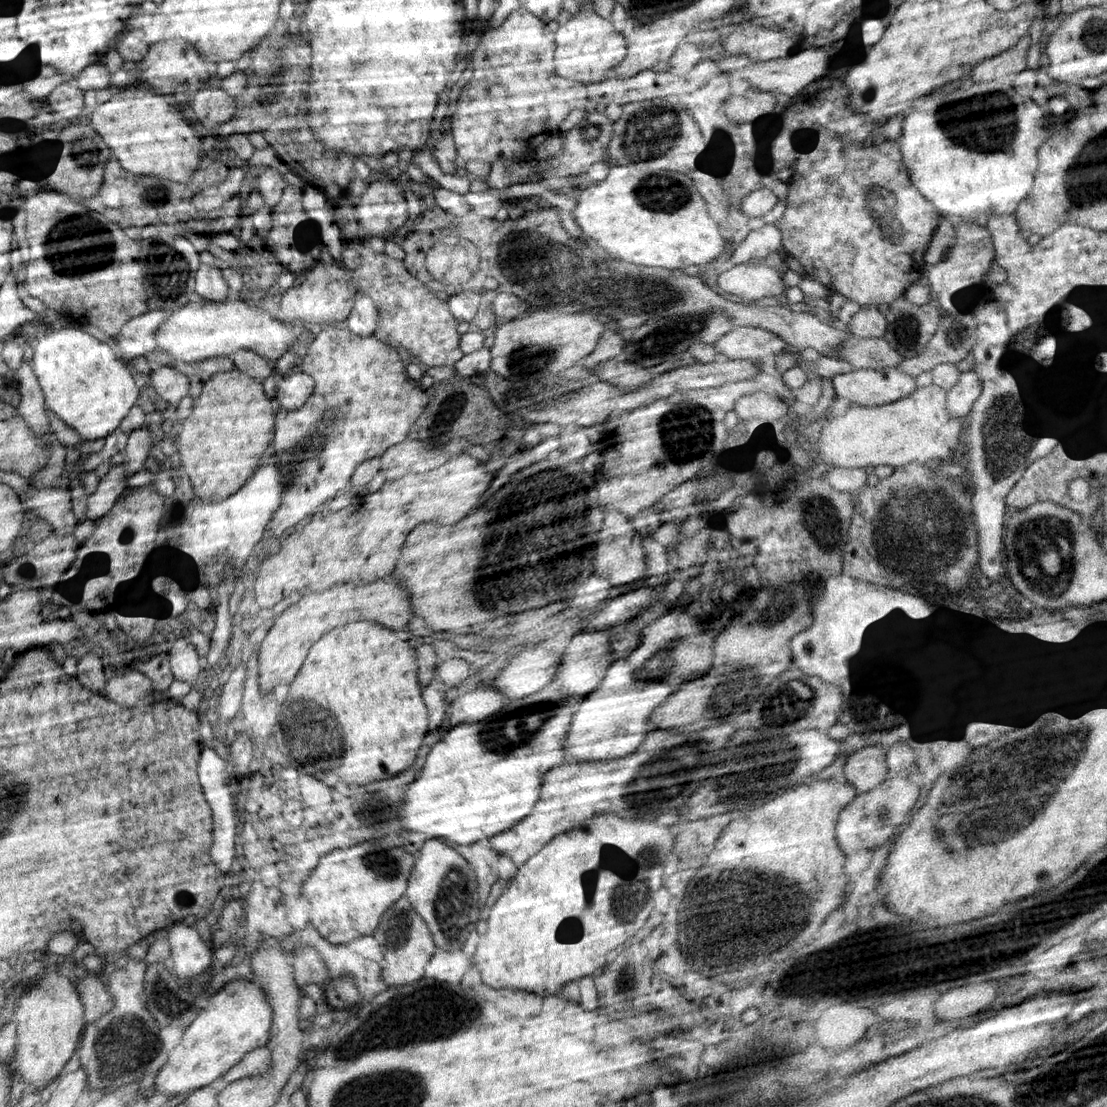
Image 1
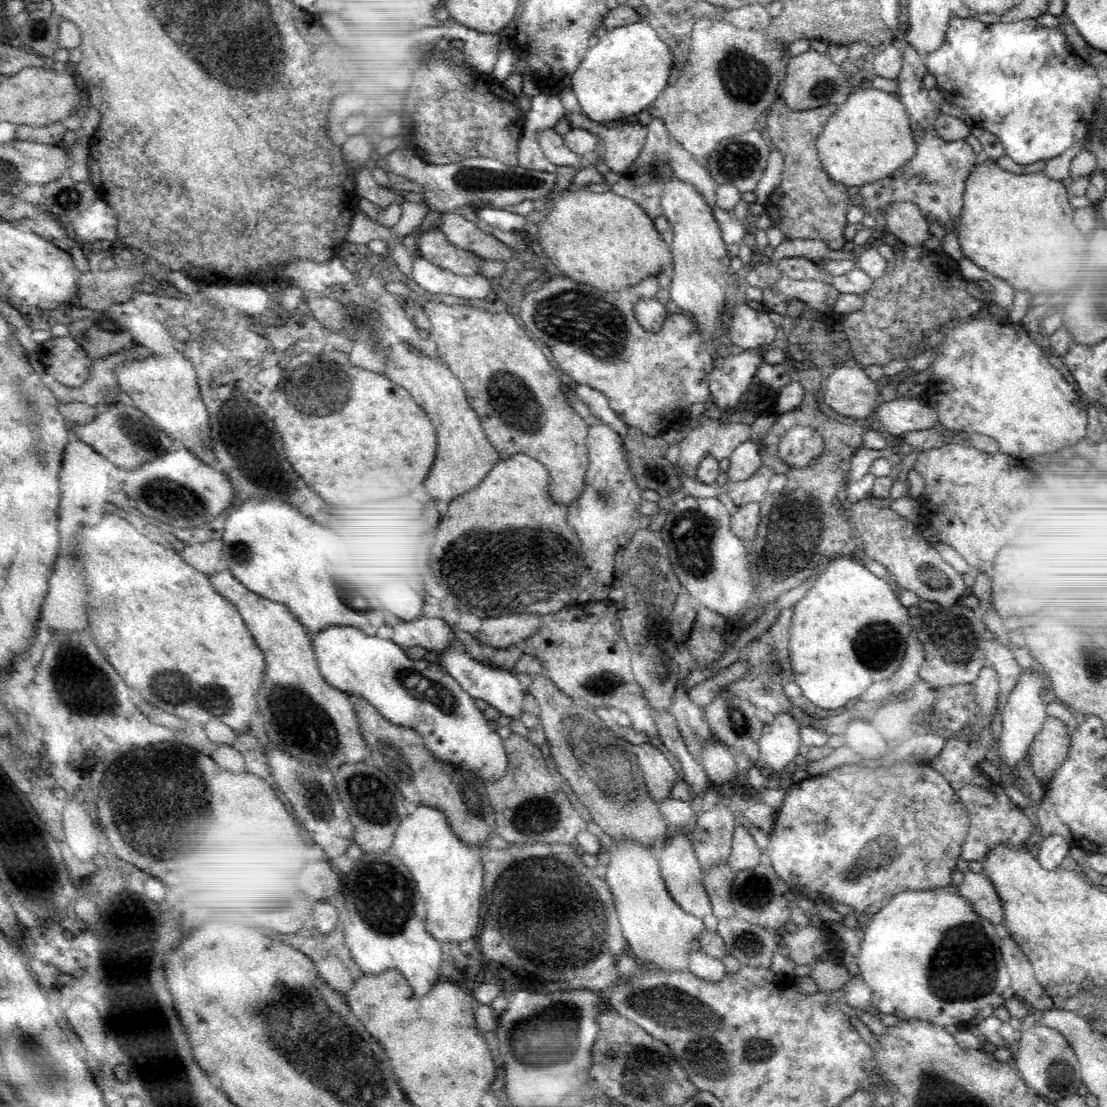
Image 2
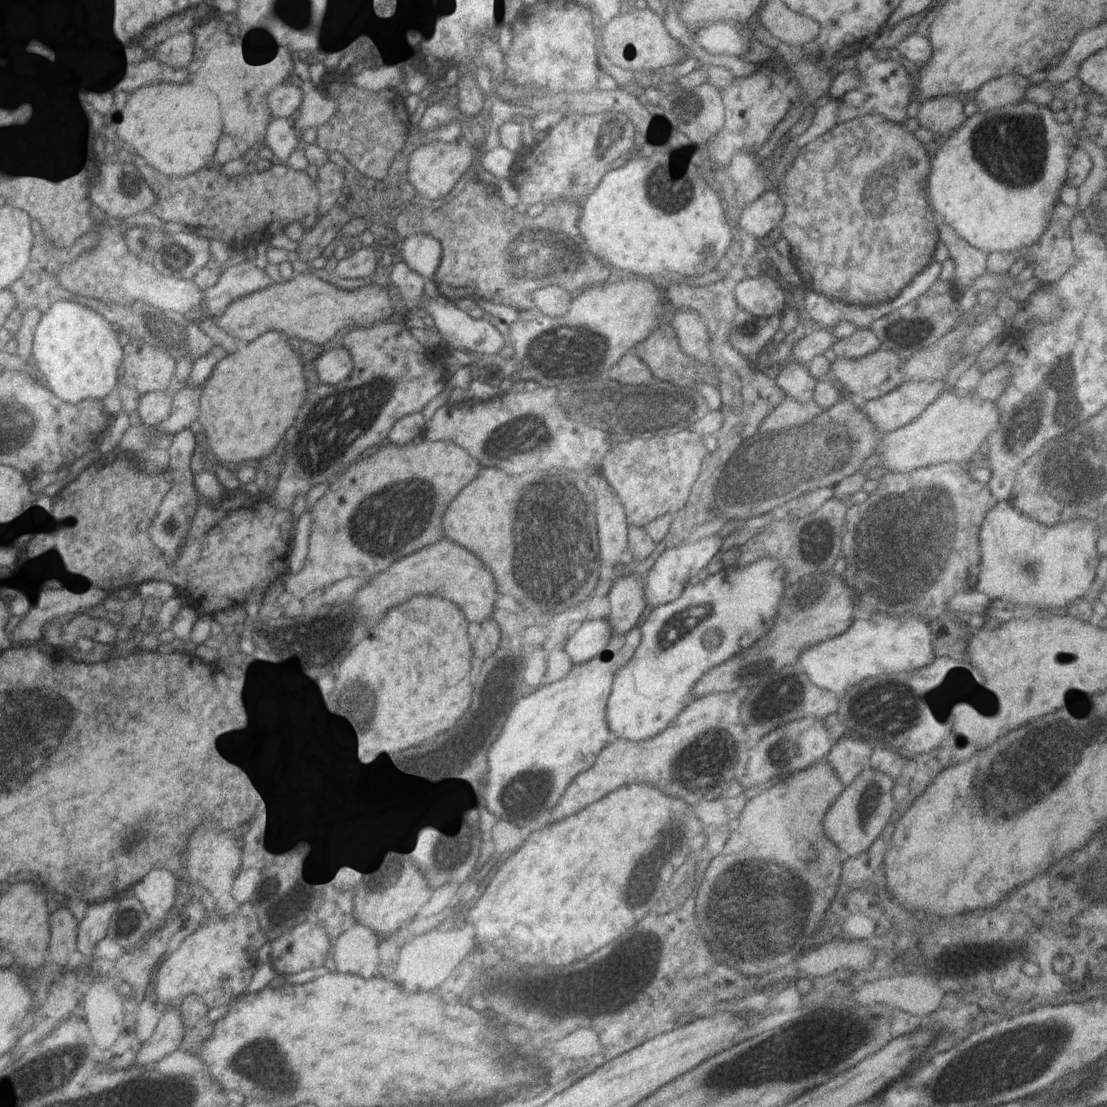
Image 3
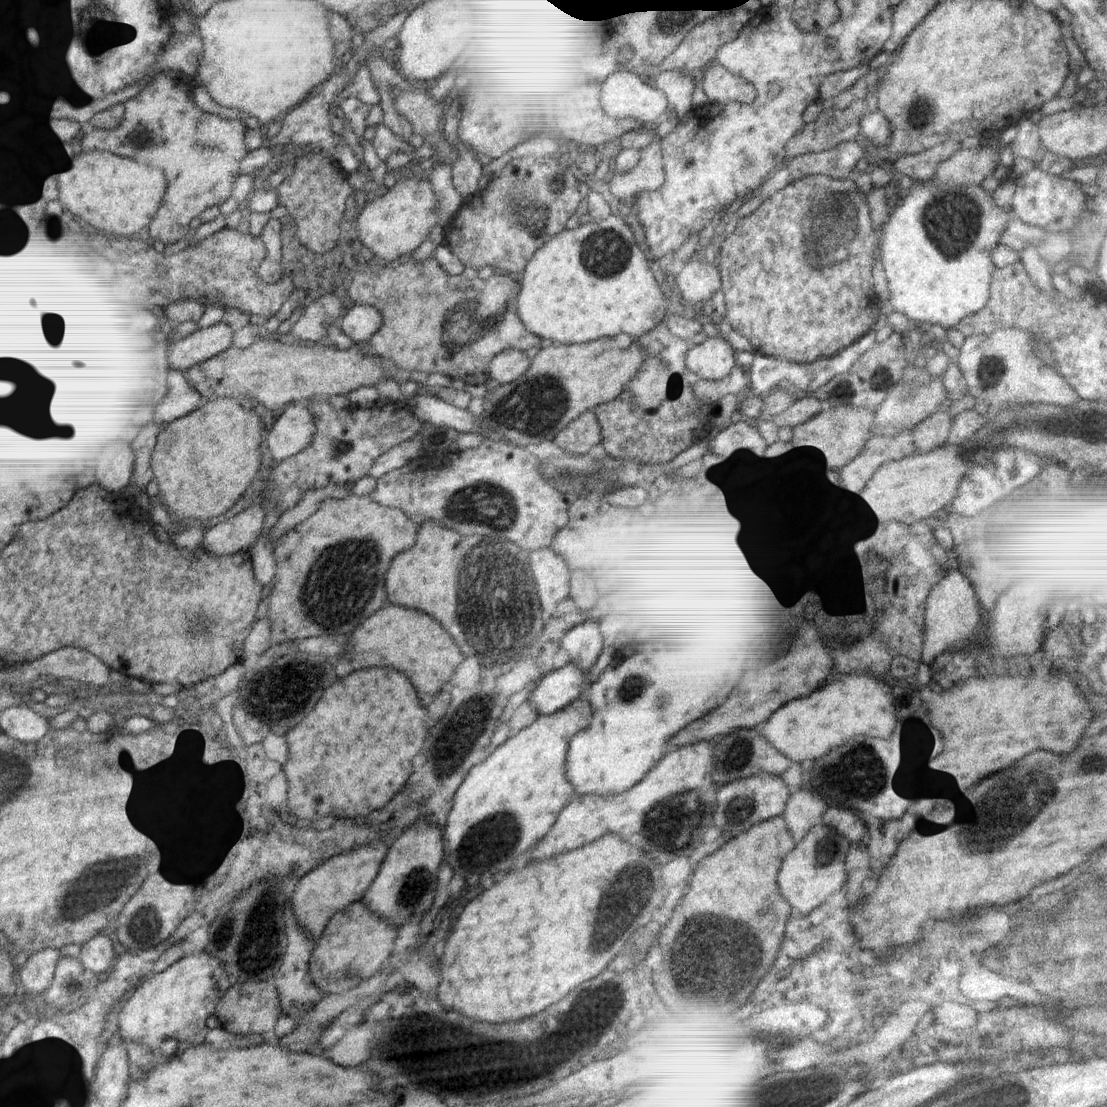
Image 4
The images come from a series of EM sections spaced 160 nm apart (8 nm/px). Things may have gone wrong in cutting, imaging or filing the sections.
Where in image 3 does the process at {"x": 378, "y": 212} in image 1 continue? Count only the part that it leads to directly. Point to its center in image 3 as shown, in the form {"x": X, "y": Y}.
{"x": 434, "y": 169}

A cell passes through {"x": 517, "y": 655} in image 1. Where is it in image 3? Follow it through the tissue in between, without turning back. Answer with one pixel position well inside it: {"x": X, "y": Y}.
{"x": 593, "y": 636}

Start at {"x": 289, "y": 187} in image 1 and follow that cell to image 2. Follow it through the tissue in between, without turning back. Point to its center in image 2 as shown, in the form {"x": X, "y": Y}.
{"x": 822, "y": 297}

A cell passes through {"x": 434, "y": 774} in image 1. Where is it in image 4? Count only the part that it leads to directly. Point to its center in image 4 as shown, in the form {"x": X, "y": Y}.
{"x": 505, "y": 804}

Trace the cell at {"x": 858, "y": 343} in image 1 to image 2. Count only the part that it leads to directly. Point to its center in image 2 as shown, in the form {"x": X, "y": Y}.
{"x": 717, "y": 882}

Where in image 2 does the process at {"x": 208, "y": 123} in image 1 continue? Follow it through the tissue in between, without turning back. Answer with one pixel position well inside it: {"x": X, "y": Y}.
{"x": 905, "y": 222}

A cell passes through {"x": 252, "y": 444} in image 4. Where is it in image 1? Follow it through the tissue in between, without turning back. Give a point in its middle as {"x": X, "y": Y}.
{"x": 230, "y": 425}

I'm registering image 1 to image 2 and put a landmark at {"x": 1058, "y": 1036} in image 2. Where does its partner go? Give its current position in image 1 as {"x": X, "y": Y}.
{"x": 1072, "y": 32}

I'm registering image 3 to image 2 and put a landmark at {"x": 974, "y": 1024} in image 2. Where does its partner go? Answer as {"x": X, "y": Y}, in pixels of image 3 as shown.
{"x": 1063, "y": 139}

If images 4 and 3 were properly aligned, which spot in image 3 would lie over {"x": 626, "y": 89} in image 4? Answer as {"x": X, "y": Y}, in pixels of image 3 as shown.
{"x": 685, "y": 25}

